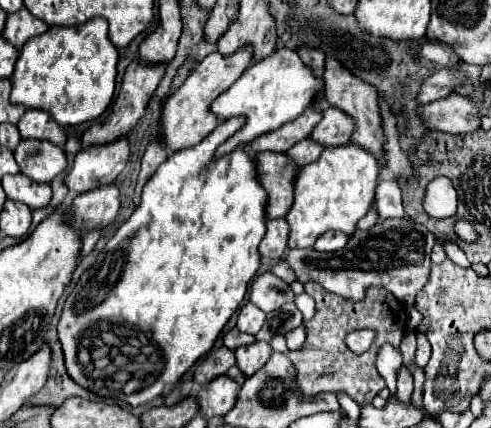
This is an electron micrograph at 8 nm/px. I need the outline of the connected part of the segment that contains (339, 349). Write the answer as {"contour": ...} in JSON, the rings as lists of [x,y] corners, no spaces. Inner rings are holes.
{"contour":[[[313,281],[305,283],[305,293],[315,299],[317,309],[315,309],[315,317],[311,321],[305,321],[307,327],[305,345],[299,351],[289,353],[289,359],[297,369],[299,389],[305,395],[317,395],[321,391],[333,391],[333,393],[345,391],[359,405],[371,403],[373,397],[385,387],[385,379],[379,375],[375,367],[377,353],[385,343],[399,347],[407,329],[407,313],[403,303],[399,303],[399,299],[391,291],[385,291],[383,287],[371,287],[367,291],[367,297],[359,303],[341,299],[335,293],[321,289]],[[359,329],[375,329],[377,337],[369,351],[355,355],[347,347],[345,337],[351,331],[359,331]]]}

